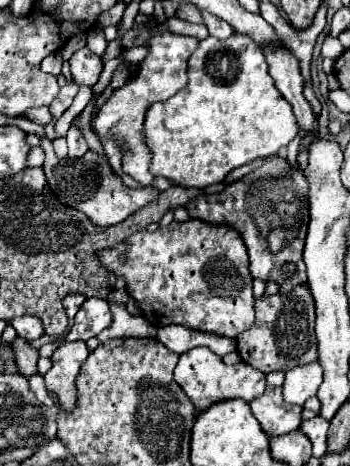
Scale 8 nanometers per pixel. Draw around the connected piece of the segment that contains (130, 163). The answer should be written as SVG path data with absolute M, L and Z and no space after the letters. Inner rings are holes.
M165 31L165 33L155 35L147 43L147 47L149 47L149 55L143 59L139 73L133 75L123 87L113 91L111 99L99 109L99 113L95 115L95 121L93 121L93 131L99 137L113 139L115 135L121 135L125 139L127 151L123 155L123 171L127 175L131 175L143 187L151 187L153 179L155 179L153 173L149 171L151 153L143 145L145 111L149 105L153 105L157 101L167 101L169 97L173 97L177 91L181 91L185 87L185 83L187 83L187 59L193 53L193 49L197 47L197 39Z

